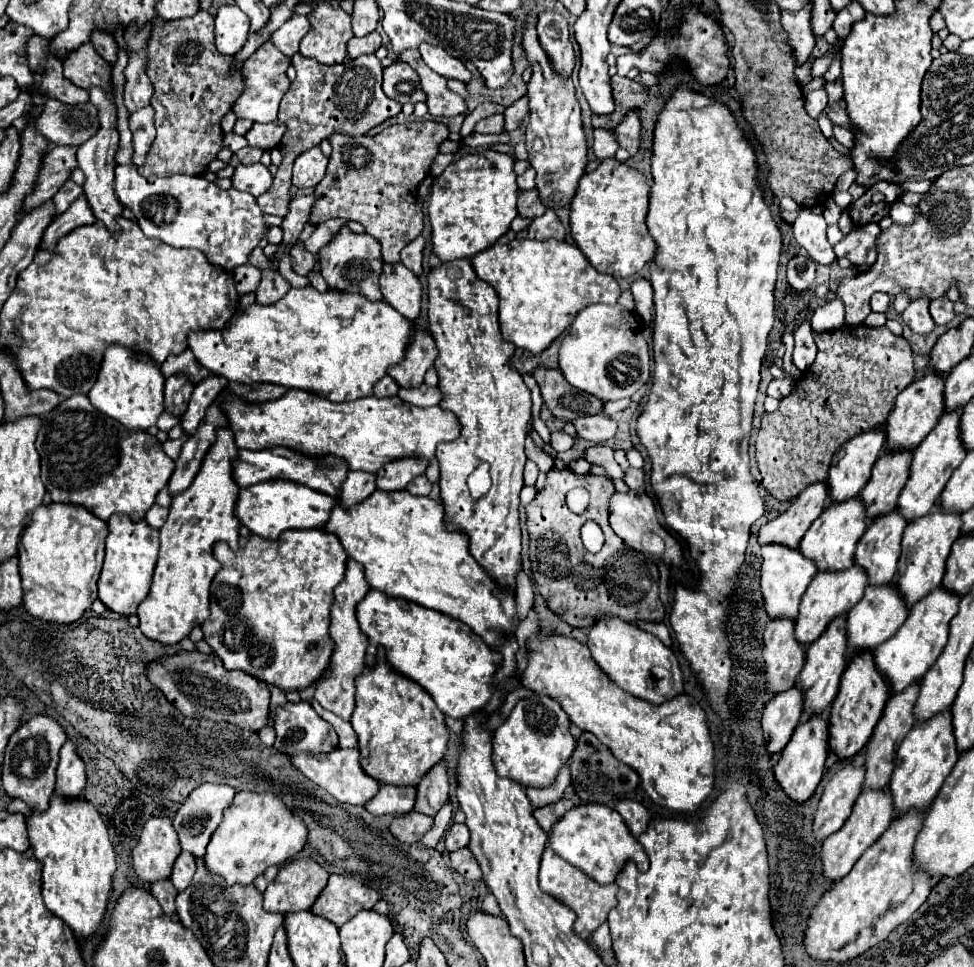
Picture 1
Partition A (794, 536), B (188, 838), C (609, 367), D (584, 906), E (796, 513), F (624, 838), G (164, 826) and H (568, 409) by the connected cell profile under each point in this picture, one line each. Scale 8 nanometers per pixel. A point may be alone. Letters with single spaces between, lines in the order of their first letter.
A E
B
C
D
F
G
H

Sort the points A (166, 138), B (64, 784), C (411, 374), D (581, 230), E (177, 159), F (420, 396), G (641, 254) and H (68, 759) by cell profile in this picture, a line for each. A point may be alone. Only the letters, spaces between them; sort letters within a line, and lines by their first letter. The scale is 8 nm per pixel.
A E
B H
C
D G
F

